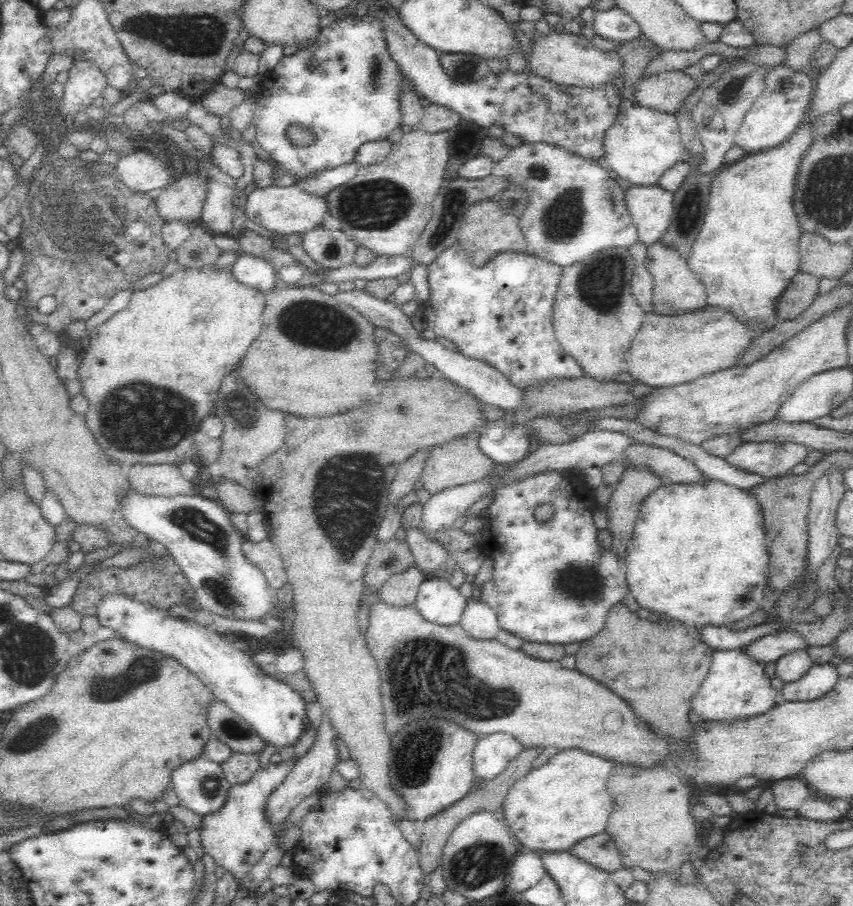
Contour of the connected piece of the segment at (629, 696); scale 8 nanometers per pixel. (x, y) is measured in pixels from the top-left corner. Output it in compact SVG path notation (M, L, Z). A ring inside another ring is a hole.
M620 599L610 608L602 630L592 638L582 641L579 651L575 654L575 667L586 676L594 678L606 686L616 696L620 696L630 706L636 718L642 720L648 729L668 739L672 745L680 745L678 759L682 763L692 763L699 760L699 755L694 751L697 732L690 723L690 710L694 693L708 672L711 656L714 649L702 639L700 628L696 625L684 624L678 619L665 617L640 618L636 610L632 610L626 600Z

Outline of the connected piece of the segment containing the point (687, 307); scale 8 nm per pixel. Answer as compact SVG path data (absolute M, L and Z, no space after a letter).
M655 243L647 248L647 256L643 263L650 269L653 276L651 311L664 316L690 314L704 309L707 304L707 294L704 285L688 267L687 261L674 249Z

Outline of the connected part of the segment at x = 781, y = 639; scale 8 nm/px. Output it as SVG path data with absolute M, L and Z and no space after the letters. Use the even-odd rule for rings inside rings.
M778 630L755 638L750 644L744 645L742 651L750 660L760 664L774 662L779 656L794 649L807 649L808 645L791 630Z

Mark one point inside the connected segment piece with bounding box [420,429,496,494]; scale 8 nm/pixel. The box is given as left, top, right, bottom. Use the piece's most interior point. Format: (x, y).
(460, 460)

